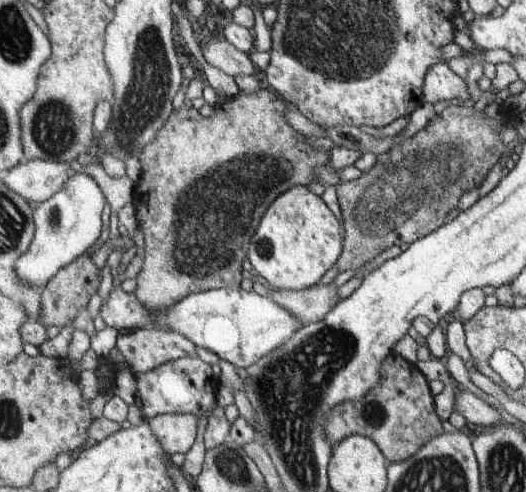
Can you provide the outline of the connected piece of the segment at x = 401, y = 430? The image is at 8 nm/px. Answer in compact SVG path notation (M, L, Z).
M393 351L382 362L380 376L380 384L374 386L364 398L342 402L328 414L326 434L334 448L346 438L360 435L374 440L389 463L406 461L417 454L432 438L444 434L443 422L436 414L429 382L416 363L404 360Z

